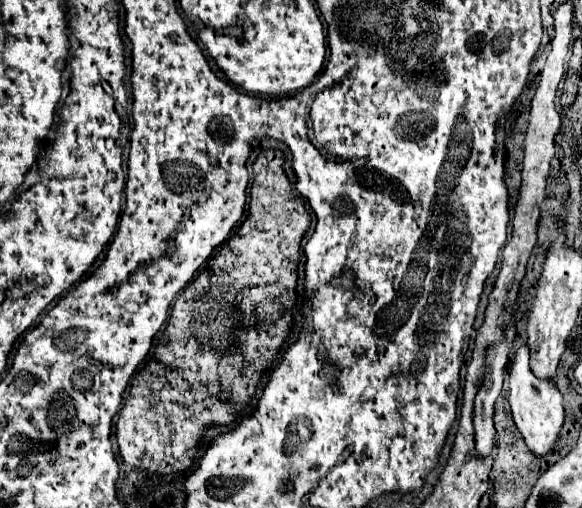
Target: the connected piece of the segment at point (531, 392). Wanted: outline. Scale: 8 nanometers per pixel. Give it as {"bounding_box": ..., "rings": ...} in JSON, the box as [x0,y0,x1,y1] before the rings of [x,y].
{"bounding_box":[509,344,563,456],"rings":[[[523,344],[511,362],[509,368],[509,406],[511,414],[515,420],[517,430],[525,438],[525,444],[531,448],[533,454],[545,456],[551,452],[559,440],[559,432],[563,426],[563,404],[561,404],[561,394],[555,386],[553,380],[539,380],[531,370],[529,370],[529,348]]]}

